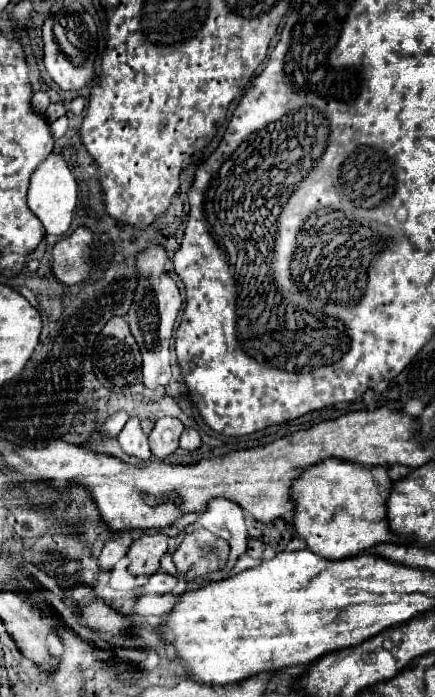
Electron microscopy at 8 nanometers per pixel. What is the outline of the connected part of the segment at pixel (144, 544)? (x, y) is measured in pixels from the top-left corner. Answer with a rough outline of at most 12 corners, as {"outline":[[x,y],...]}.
{"outline":[[143,534],[127,558],[129,574],[155,574],[167,536]]}

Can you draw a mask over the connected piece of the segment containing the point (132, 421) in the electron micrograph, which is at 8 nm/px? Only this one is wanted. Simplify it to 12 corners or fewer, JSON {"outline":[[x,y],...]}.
{"outline":[[129,418],[117,440],[123,452],[151,460],[139,418]]}

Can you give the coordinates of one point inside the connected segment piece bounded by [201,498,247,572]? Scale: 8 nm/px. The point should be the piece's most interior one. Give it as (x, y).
(225, 519)

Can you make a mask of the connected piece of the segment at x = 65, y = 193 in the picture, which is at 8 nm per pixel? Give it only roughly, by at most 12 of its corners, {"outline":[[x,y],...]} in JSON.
{"outline":[[51,154],[33,172],[27,200],[47,234],[65,234],[77,182]]}

